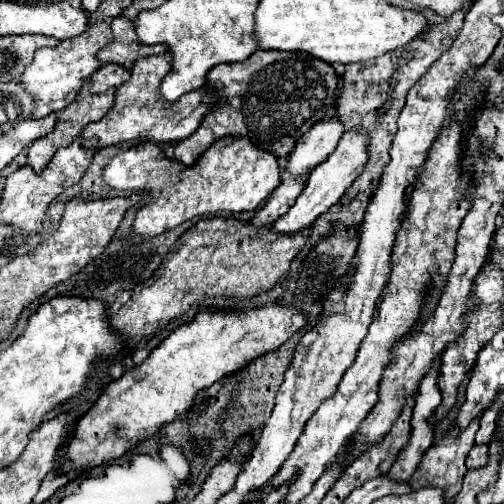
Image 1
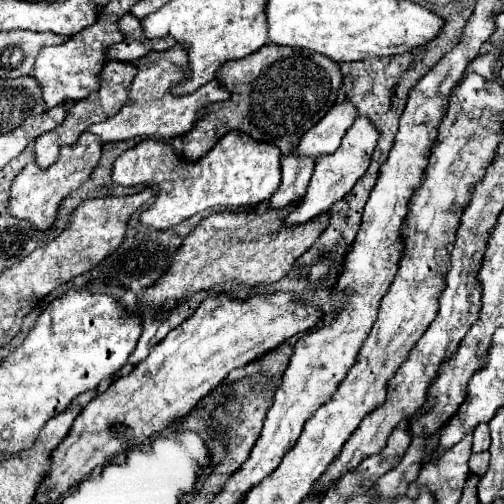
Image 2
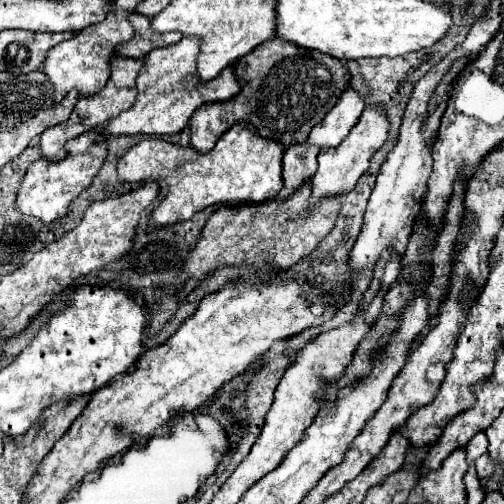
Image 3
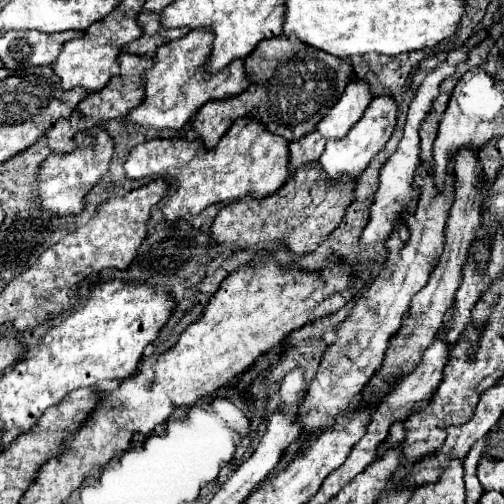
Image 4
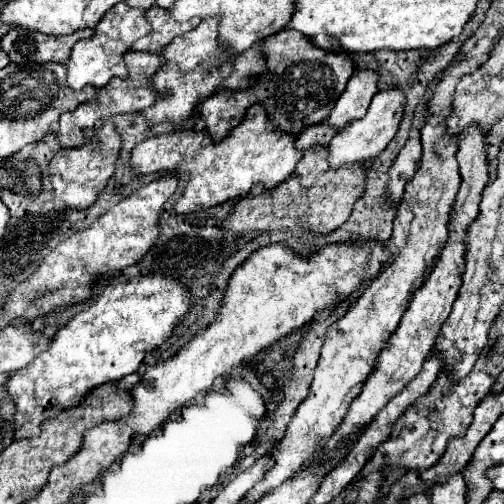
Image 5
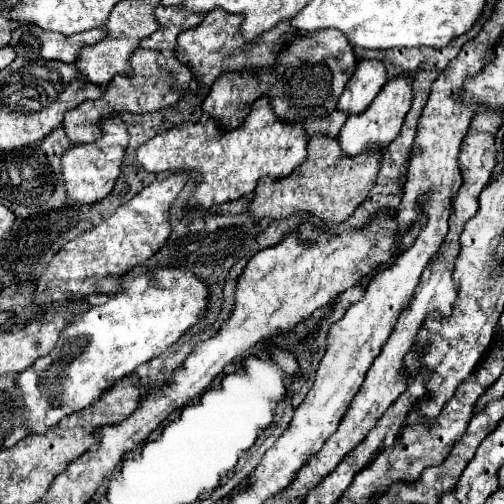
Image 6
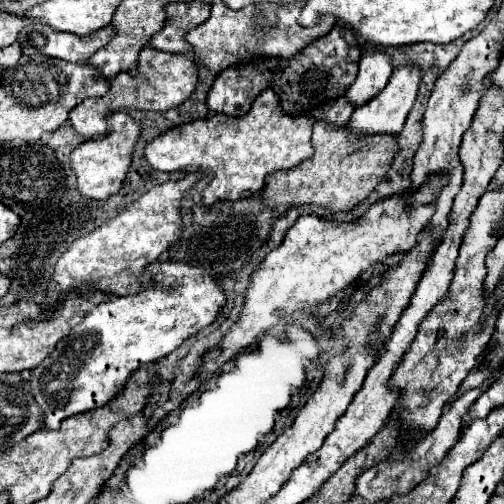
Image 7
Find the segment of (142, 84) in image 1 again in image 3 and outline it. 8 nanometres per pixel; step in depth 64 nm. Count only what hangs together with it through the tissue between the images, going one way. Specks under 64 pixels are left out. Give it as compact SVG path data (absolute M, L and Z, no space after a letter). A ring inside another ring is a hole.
M184 36L178 44L152 50L144 58L144 66L138 74L136 88L138 96L136 102L120 112L116 118L108 120L106 126L96 128L104 138L108 136L134 136L134 134L154 134L154 136L172 136L182 132L194 110L198 110L202 104L208 102L222 102L230 100L238 94L238 82L232 72L232 68L224 68L216 80L210 80L208 84L200 84L200 78L196 76L196 56L198 56L198 38L196 36Z

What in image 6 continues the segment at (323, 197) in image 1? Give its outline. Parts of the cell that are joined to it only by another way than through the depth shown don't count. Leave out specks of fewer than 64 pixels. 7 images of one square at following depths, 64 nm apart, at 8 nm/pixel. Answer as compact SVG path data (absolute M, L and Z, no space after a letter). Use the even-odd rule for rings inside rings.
M398 76L396 80L386 82L380 94L366 108L366 112L362 112L360 116L348 116L346 124L338 134L338 144L342 154L348 158L354 158L368 152L370 146L380 146L380 148L388 146L398 136L402 120L410 108L410 102L412 102L412 88L408 82L408 76Z

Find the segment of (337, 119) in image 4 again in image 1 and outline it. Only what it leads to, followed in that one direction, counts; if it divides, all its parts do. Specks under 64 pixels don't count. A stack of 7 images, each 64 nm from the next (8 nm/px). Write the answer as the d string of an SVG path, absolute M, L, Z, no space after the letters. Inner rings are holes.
M332 116L326 122L314 124L304 136L300 136L296 148L290 152L286 172L292 174L294 178L306 178L312 168L316 168L328 158L328 154L336 148L342 134L344 128L336 120L336 116Z

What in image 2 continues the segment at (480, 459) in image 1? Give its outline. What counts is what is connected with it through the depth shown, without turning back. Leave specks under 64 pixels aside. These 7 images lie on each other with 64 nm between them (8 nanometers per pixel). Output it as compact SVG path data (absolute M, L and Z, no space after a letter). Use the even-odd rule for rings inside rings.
M488 452L472 454L472 456L470 456L470 460L468 460L470 472L472 472L472 474L478 474L478 476L484 476L484 474L486 474L486 470L488 470L488 462L490 462Z

